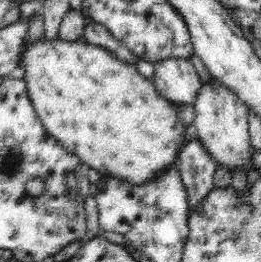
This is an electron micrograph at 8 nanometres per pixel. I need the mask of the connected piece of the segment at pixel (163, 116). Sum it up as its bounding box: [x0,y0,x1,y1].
[17,35,186,184]

